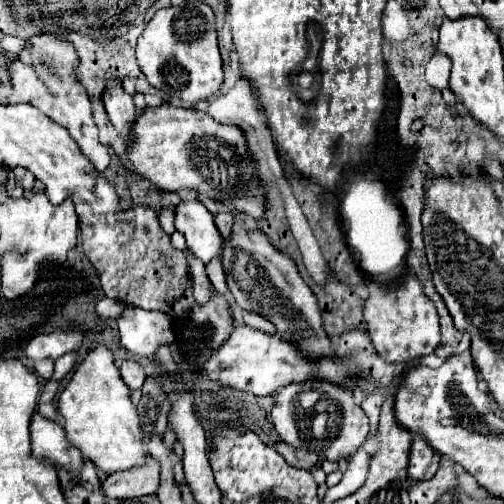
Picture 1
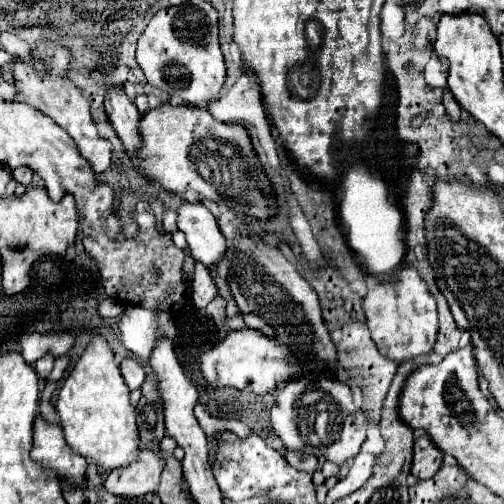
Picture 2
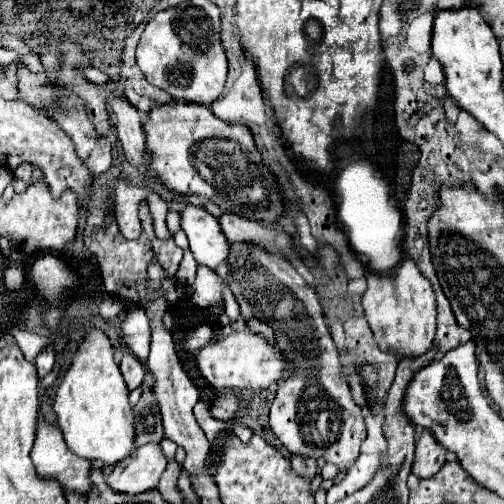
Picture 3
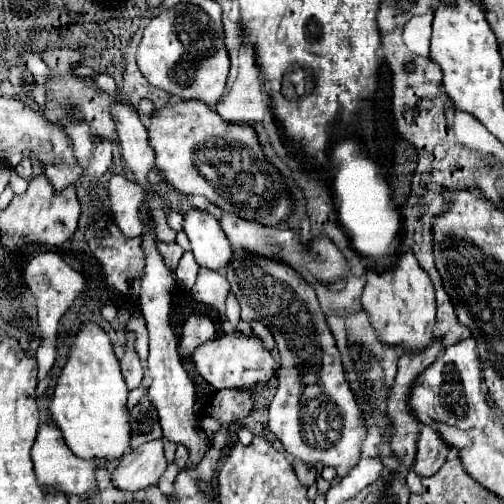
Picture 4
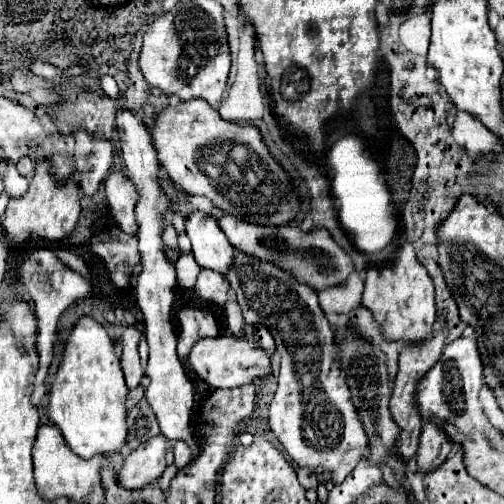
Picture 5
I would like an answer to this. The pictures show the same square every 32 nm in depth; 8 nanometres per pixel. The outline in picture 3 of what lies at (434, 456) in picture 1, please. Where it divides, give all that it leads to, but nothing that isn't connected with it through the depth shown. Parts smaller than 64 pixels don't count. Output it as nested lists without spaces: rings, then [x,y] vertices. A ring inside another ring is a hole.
[[[422,428],[416,440],[416,458],[414,458],[412,472],[418,478],[430,478],[446,462],[446,452],[448,450],[436,440],[436,436],[432,436],[432,430]]]

